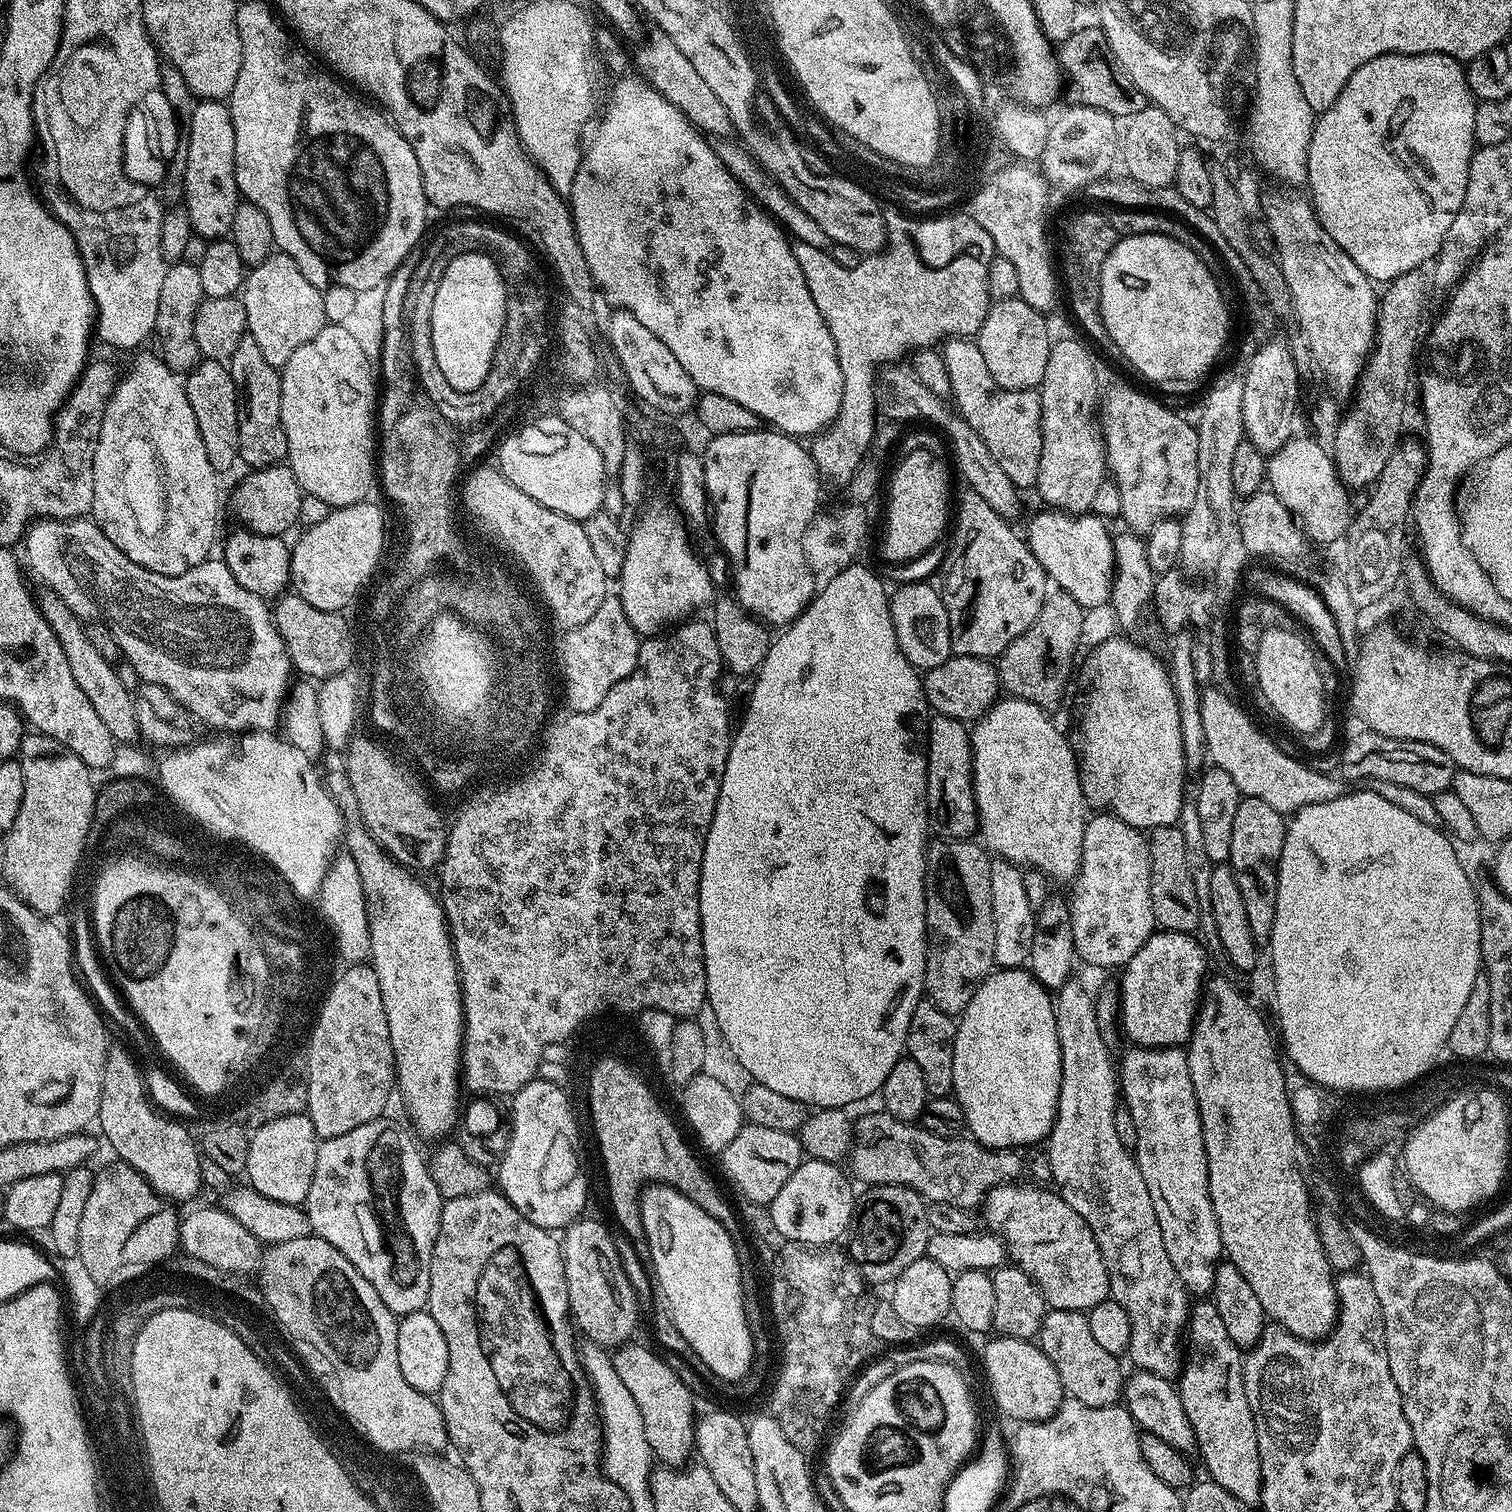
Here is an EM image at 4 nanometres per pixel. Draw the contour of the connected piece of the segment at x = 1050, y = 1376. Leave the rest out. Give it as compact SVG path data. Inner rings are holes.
M999 1334L993 1335L984 1348L984 1376L988 1379L988 1388L992 1391L992 1400L1004 1416L1015 1422L1048 1420L1066 1399L1062 1378L1054 1370L1054 1362L1046 1358L1039 1343L1019 1340Z

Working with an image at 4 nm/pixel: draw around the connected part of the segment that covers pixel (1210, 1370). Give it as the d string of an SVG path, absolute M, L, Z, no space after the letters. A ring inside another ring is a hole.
M1211 1302L1191 1305L1178 1389L1194 1432L1196 1452L1208 1467L1207 1479L1234 1494L1234 1498L1243 1504L1259 1505L1262 1498L1262 1466L1258 1458L1254 1414L1246 1398L1242 1352L1234 1342L1230 1342L1222 1314L1218 1314L1215 1304Z

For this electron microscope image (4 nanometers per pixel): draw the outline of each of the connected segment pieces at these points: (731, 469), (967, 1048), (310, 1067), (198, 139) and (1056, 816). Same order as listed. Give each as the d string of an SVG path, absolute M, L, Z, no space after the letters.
M775 430L722 434L712 436L709 441L708 449L702 452L704 490L708 494L712 532L732 563L732 580L736 583L734 599L761 624L787 626L803 614L818 591L803 554L803 535L821 507L822 485L812 453L800 445L803 443L799 439Z
M1027 967L1001 968L989 972L984 977L982 986L978 986L974 998L970 998L970 1006L966 1006L966 1010L959 1013L956 1037L954 1038L954 1086L952 1090L954 1098L962 1106L964 1122L971 1139L977 1140L987 1148L1006 1148L1009 1150L1023 1150L1047 1141L1048 1134L1052 1130L1052 1124L1056 1121L1056 1107L1058 1106L1058 1094L1061 1086L1062 1050L1058 1046L1058 1026L1054 1018L1053 993L1049 989L1043 988Z
M353 963L329 988L327 985L322 1003L315 1013L314 1023L307 1033L307 1040L308 1057L302 1060L304 1083L308 1085L306 1115L310 1122L314 1122L317 1137L320 1140L338 1138L338 1134L350 1134L350 1130L357 1126L381 1119L385 1115L388 1095L394 1092L396 1063L394 1050L390 1046L390 1026L382 1006L382 990L378 990L378 974L374 974L367 963Z
M200 100L186 126L186 132L188 132L188 141L186 141L188 157L184 171L184 199L182 203L190 214L192 231L205 238L227 237L232 230L234 210L242 202L236 181L234 122L232 121L231 107L222 100Z
M1015 698L997 699L991 710L970 728L972 785L976 799L978 836L981 836L979 839L986 845L987 851L1011 864L1038 871L1049 881L1056 883L1057 880L1067 885L1075 881L1082 862L1086 801L1073 745L1067 735L1064 737L1056 729L1055 722L1048 716L1051 715L1045 709L1034 706L1034 702Z

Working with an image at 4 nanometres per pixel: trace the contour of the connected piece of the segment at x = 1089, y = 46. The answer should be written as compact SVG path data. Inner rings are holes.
M1098 26L1092 28L1077 27L1070 38L1058 48L1058 59L1066 77L1066 96L1073 105L1085 104L1097 108L1117 118L1127 118L1138 114L1146 106L1146 97L1132 79L1124 73L1116 57L1112 55L1106 42L1106 34Z

